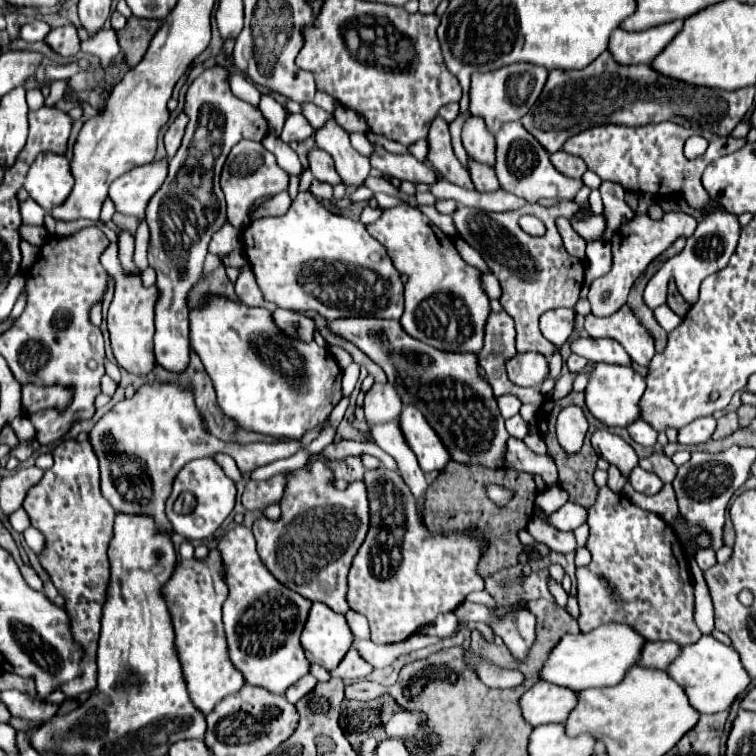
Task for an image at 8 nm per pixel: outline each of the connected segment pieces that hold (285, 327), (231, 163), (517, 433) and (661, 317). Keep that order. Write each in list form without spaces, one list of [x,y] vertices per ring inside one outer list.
[[[275,309],[271,315],[279,331],[287,333],[287,337],[295,337],[299,341],[315,339],[315,331],[319,329],[319,325],[313,321],[313,317],[299,311],[287,311],[287,309]]]
[[[239,141],[231,149],[221,173],[221,189],[227,199],[227,221],[235,229],[245,229],[251,221],[247,215],[251,203],[263,195],[277,195],[285,191],[287,185],[289,185],[289,173],[277,165],[273,153],[269,153],[257,141]]]
[[[513,415],[511,419],[507,419],[505,427],[507,427],[509,435],[513,435],[517,439],[525,439],[529,435],[529,423],[521,415]]]
[[[667,305],[659,307],[659,309],[653,311],[653,313],[655,313],[655,319],[659,321],[659,325],[661,325],[665,331],[671,331],[671,329],[675,329],[675,325],[681,323],[681,317],[675,315]]]

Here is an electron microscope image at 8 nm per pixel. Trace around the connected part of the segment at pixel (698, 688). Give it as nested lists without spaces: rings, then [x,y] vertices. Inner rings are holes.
[[[702,635],[697,643],[685,645],[683,653],[669,665],[667,673],[683,687],[689,703],[699,713],[727,711],[733,699],[741,695],[751,681],[739,661],[739,653],[733,647],[719,643],[713,635]]]

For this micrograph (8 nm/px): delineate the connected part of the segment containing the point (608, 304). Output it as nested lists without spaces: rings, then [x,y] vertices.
[[[667,211],[661,219],[651,219],[649,215],[637,215],[631,221],[625,221],[611,237],[611,251],[613,251],[613,267],[611,271],[593,281],[589,287],[589,303],[591,303],[591,313],[597,317],[607,317],[621,309],[627,303],[627,295],[635,279],[647,269],[647,265],[659,257],[669,245],[673,245],[679,237],[691,237],[695,231],[697,221],[695,217],[687,215],[685,211]]]

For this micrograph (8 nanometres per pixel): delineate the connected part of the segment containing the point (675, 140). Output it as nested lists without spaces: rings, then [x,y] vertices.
[[[663,121],[657,125],[643,125],[643,127],[599,125],[599,127],[591,127],[567,139],[563,145],[563,151],[581,157],[587,163],[587,167],[595,171],[603,181],[607,179],[617,181],[627,191],[639,191],[639,193],[649,191],[653,197],[683,199],[687,207],[705,211],[707,205],[711,203],[711,197],[707,197],[707,191],[703,189],[703,183],[701,183],[703,169],[711,161],[747,145],[747,139],[719,137],[707,131],[705,133],[699,131],[699,135],[703,135],[709,141],[709,147],[701,157],[687,159],[683,155],[683,143],[695,133],[697,133],[695,129],[687,129],[671,121]]]

